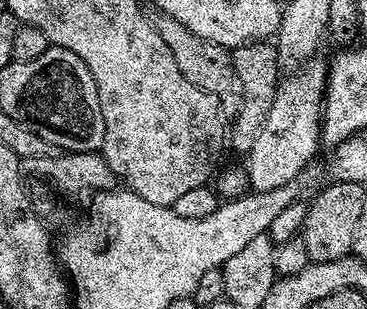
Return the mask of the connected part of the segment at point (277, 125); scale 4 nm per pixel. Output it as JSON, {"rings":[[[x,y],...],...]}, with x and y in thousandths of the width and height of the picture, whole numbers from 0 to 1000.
{"rings":[[[861,184],[807,217],[793,243],[768,259],[749,294],[733,379],[711,405],[711,434],[689,456],[689,482],[670,492],[668,550],[684,618],[766,612],[787,586],[823,570],[826,537],[875,476],[875,401],[880,392],[880,314],[891,288],[894,207]]]}

